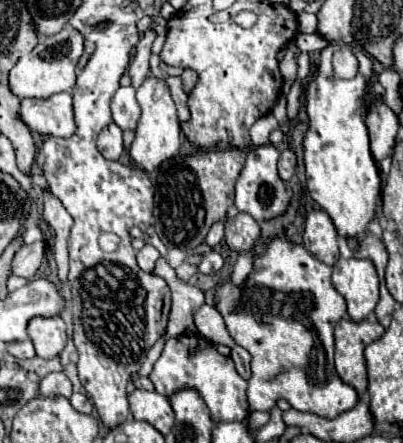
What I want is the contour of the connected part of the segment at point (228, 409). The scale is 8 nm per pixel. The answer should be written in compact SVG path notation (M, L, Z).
M185 334L169 338L165 342L163 354L155 362L149 378L155 384L155 390L165 396L173 394L173 390L195 386L205 398L205 404L209 406L215 422L217 418L221 418L221 422L239 422L241 418L245 418L245 414L249 414L249 404L245 394L247 382L237 374L233 360L225 358L223 354L217 354L215 350L201 350L201 354L189 354L189 338L185 338Z

